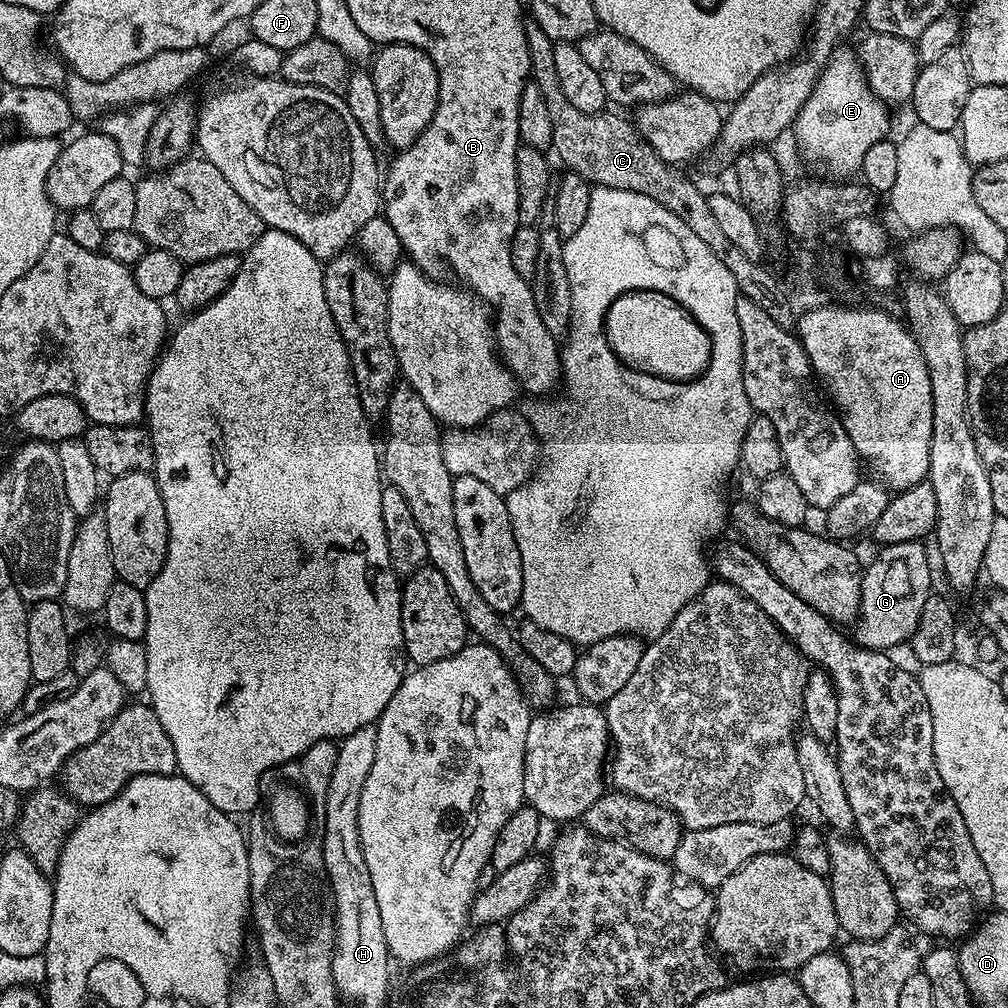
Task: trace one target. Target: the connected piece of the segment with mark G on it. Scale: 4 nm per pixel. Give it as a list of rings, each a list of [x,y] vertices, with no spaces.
[[[919,540],[886,544],[879,549],[880,553],[872,560],[872,565],[862,572],[860,587],[860,615],[855,621],[854,640],[861,648],[873,650],[892,650],[895,644],[907,645],[911,641],[914,630],[918,626],[918,618],[922,618],[922,606],[926,606],[929,596],[933,595],[932,568],[928,565],[928,552]]]

